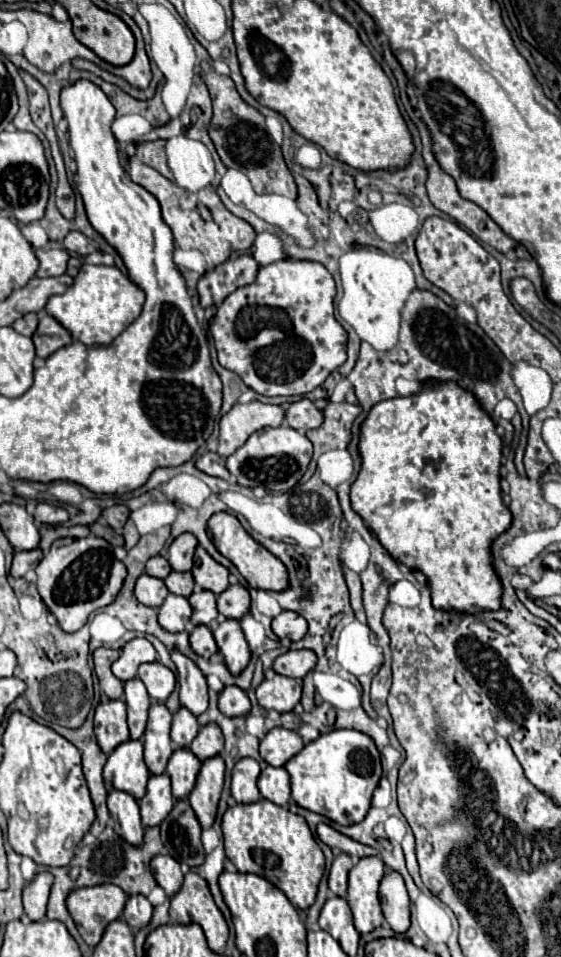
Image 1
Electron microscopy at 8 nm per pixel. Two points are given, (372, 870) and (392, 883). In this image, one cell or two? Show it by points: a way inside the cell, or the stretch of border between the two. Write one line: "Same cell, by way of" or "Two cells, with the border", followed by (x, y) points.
Two cells, with the border (385, 924), (384, 914), (380, 903), (379, 888), (381, 880), (386, 876), (387, 870)

